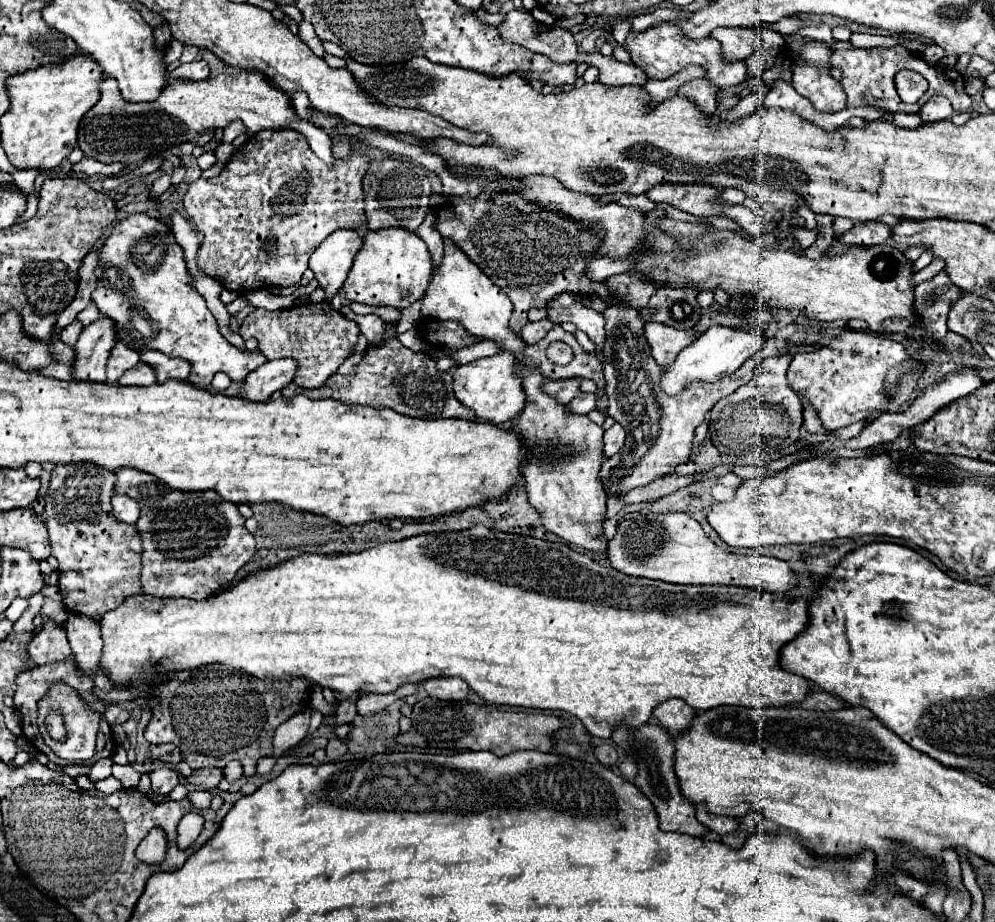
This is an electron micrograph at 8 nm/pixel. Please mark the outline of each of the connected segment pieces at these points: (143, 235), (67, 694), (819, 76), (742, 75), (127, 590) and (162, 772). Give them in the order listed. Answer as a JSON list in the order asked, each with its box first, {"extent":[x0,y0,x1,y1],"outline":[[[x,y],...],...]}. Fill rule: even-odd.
[{"extent":[92,213,268,387],"outline":[[[136,213],[128,215],[126,219],[118,221],[112,229],[112,233],[106,237],[106,241],[98,249],[100,263],[96,267],[96,289],[92,291],[92,303],[98,307],[100,315],[114,321],[116,329],[116,341],[128,345],[134,351],[160,351],[168,357],[180,357],[192,365],[188,381],[194,385],[208,387],[212,377],[222,371],[232,381],[244,381],[244,377],[258,369],[268,359],[258,351],[240,351],[238,347],[230,345],[218,331],[216,319],[206,307],[204,297],[190,287],[190,273],[184,261],[184,251],[176,243],[172,231],[158,219]]]},{"extent":[37,683,100,763],"outline":[[[56,683],[50,691],[48,697],[40,699],[38,701],[38,719],[37,724],[39,727],[40,735],[44,739],[44,743],[60,757],[60,759],[66,759],[66,761],[72,761],[72,763],[82,763],[82,761],[88,761],[92,759],[94,755],[94,745],[96,745],[96,733],[98,733],[98,721],[100,721],[100,713],[96,709],[92,709],[90,705],[86,705],[72,687],[64,685],[64,683]],[[50,711],[62,711],[66,715],[66,729],[68,729],[68,739],[66,743],[58,743],[54,741],[48,731],[46,731],[46,726],[44,723],[44,717],[50,713]]]},{"extent":[792,41,846,113],"outline":[[[822,41],[802,45],[798,59],[792,65],[792,87],[818,111],[836,113],[846,107],[846,93],[840,81],[830,75],[832,47]]]},{"extent":[624,23,748,89],"outline":[[[658,23],[654,27],[648,27],[646,31],[642,33],[634,33],[630,31],[628,37],[626,37],[626,45],[624,49],[630,53],[632,57],[632,63],[638,65],[650,79],[666,79],[666,77],[672,77],[674,73],[678,73],[684,65],[690,65],[690,63],[698,63],[698,65],[704,65],[708,69],[706,77],[714,83],[714,85],[720,85],[720,89],[726,89],[726,87],[732,87],[732,85],[738,85],[746,79],[748,75],[748,67],[746,63],[724,63],[722,57],[720,57],[720,43],[712,37],[704,37],[700,41],[692,41],[688,39],[678,25],[674,23]]]},{"extent":[44,463,142,619],"outline":[[[96,463],[54,465],[46,493],[44,523],[50,533],[52,555],[60,563],[58,589],[62,601],[70,613],[82,613],[90,619],[102,619],[106,611],[142,593],[142,539],[134,525],[120,523],[112,515],[110,499],[114,495],[114,483],[116,475]],[[74,497],[94,497],[94,521],[74,519]]]},{"extent":[150,767,180,795],"outline":[[[162,767],[154,773],[150,773],[150,779],[152,779],[152,791],[156,795],[170,795],[170,791],[180,783],[178,773],[168,767]]]}]

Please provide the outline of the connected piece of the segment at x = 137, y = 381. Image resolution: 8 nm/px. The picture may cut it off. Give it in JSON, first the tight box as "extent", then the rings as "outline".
{"extent":[116,363,156,387],"outline":[[[138,363],[136,367],[128,369],[118,381],[116,385],[120,387],[148,387],[148,385],[154,385],[156,383],[156,373],[152,373],[150,365],[144,365],[144,363]]]}

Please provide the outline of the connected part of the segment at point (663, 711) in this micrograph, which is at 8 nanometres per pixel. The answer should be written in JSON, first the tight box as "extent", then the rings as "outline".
{"extent":[654,699,696,737],"outline":[[[668,699],[654,709],[654,719],[662,727],[666,727],[672,737],[686,733],[694,717],[696,711],[690,705],[686,705],[682,699]]]}

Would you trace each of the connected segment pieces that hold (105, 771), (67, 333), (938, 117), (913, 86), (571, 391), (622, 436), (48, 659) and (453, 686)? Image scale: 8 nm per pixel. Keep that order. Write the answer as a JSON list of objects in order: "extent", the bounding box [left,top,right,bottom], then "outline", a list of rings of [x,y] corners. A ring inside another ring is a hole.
[{"extent":[90,757,112,781],"outline":[[[108,757],[108,759],[100,759],[100,761],[96,761],[94,765],[92,765],[92,771],[90,771],[90,779],[92,781],[100,781],[100,779],[106,779],[106,777],[110,777],[112,775],[112,759]]]},{"extent":[60,321,82,345],"outline":[[[74,321],[74,323],[70,323],[62,333],[60,333],[60,341],[62,343],[66,343],[66,345],[74,345],[76,341],[78,341],[78,335],[80,335],[80,331],[82,331],[82,325],[80,325],[80,321]]]},{"extent":[920,95,954,123],"outline":[[[936,95],[932,99],[928,99],[928,103],[920,109],[922,121],[924,123],[932,123],[932,121],[942,121],[942,119],[950,119],[954,115],[954,109],[950,105],[950,101],[942,95]]]},{"extent":[896,77,928,103],"outline":[[[896,77],[896,89],[898,95],[906,101],[906,103],[916,103],[924,91],[928,89],[928,83],[924,77]]]},{"extent":[542,381,580,405],"outline":[[[544,381],[542,383],[542,391],[550,397],[554,397],[558,403],[566,405],[570,403],[576,395],[580,395],[578,389],[580,381]]]},{"extent":[604,425,626,457],"outline":[[[614,425],[604,433],[604,457],[612,457],[622,449],[626,440],[626,431],[622,431],[622,425]]]},{"extent":[28,621,72,665],"outline":[[[48,621],[46,627],[34,635],[34,641],[28,645],[28,653],[36,665],[58,663],[72,657],[64,629],[56,627],[52,621]]]},{"extent":[422,677,470,701],"outline":[[[430,677],[422,681],[426,693],[430,697],[438,697],[442,701],[464,701],[470,687],[460,677]]]}]

